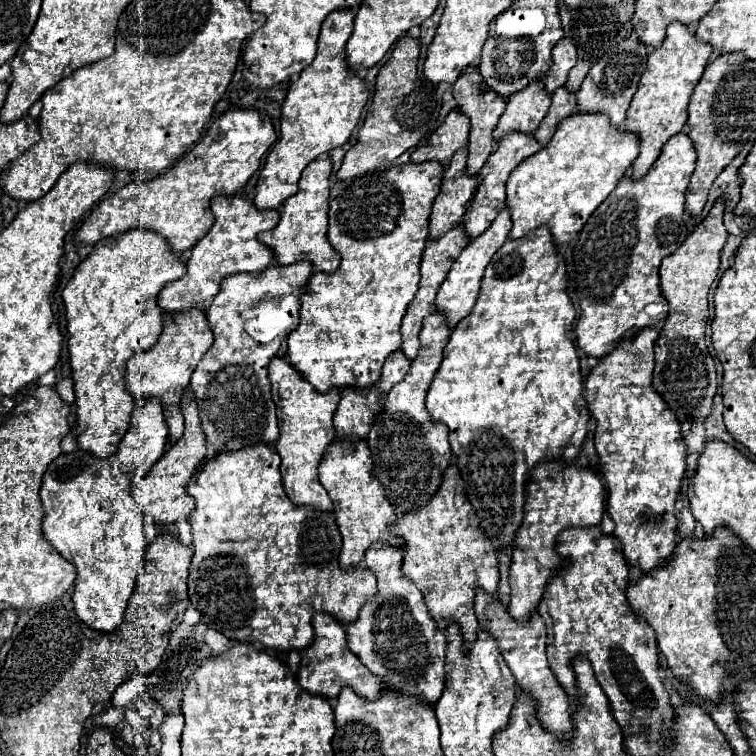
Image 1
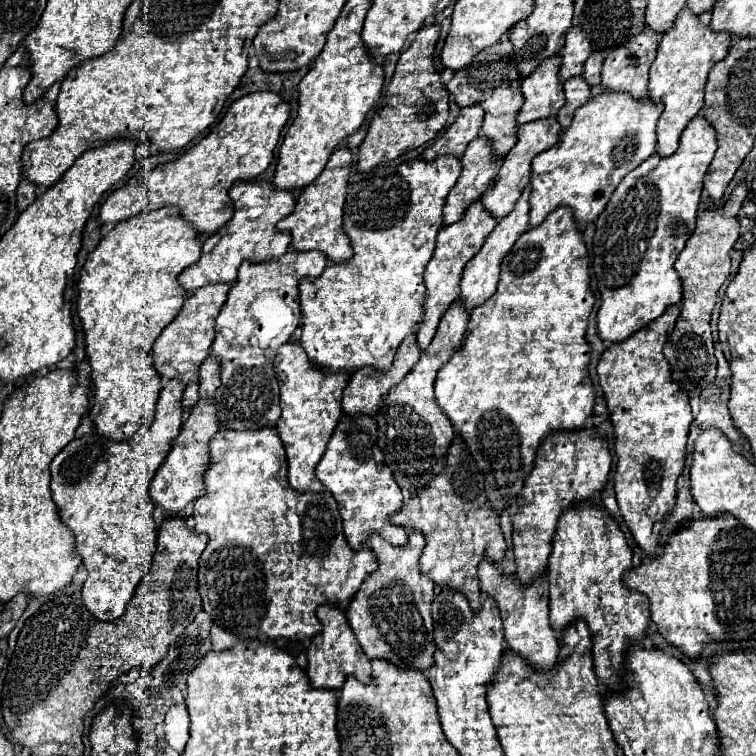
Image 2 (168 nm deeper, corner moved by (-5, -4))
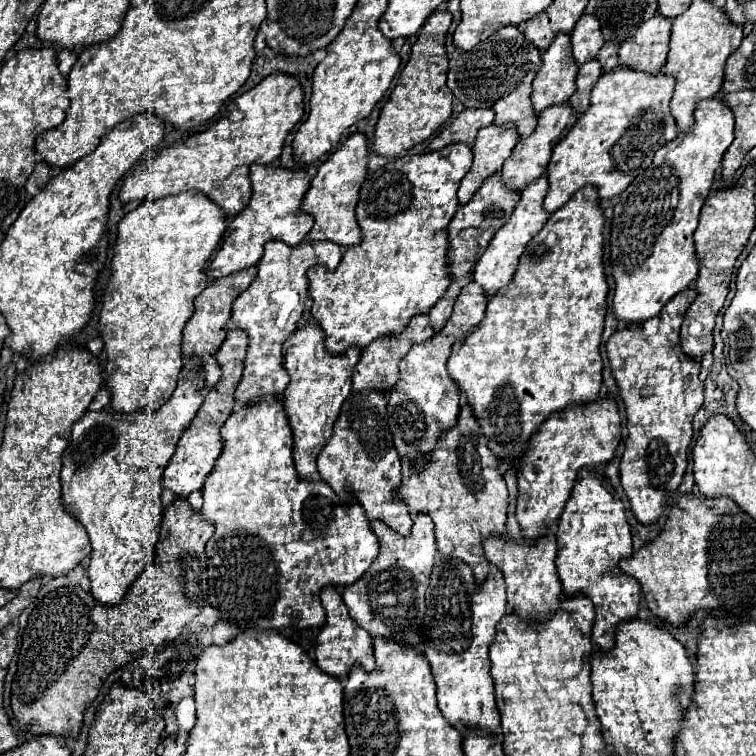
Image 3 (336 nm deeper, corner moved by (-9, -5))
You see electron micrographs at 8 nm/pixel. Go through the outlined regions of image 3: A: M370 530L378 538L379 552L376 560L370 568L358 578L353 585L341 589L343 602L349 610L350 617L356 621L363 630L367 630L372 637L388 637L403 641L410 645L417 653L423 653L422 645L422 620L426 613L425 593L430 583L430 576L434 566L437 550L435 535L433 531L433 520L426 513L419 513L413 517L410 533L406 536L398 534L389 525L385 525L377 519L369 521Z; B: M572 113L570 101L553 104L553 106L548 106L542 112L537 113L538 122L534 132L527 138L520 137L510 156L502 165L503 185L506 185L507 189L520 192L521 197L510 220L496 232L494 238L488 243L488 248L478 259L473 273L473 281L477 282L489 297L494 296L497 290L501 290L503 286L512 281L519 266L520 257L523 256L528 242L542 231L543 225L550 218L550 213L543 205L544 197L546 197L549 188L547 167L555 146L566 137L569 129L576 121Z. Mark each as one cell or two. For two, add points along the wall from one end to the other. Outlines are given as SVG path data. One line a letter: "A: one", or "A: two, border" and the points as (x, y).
A: one
B: two, border (546, 173), (544, 172), (519, 191)

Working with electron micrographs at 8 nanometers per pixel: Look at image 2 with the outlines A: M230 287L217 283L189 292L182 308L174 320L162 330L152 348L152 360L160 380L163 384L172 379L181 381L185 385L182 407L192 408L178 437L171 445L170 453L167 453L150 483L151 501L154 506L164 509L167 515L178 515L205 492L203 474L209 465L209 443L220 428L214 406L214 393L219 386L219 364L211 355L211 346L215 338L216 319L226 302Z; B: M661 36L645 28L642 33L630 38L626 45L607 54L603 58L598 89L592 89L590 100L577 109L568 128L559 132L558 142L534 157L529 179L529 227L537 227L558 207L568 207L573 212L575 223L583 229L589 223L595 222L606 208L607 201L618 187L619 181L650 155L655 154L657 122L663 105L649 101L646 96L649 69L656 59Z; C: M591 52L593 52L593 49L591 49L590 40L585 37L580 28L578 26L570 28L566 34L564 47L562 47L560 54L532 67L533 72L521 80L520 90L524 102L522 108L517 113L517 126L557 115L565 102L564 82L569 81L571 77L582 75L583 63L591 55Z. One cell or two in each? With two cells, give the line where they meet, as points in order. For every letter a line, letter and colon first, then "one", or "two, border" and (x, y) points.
A: two, border (210, 353), (201, 363), (198, 370), (198, 399), (193, 408)
B: two, border (598, 89), (626, 92), (633, 98), (645, 99)
C: two, border (560, 55), (557, 78), (562, 84)

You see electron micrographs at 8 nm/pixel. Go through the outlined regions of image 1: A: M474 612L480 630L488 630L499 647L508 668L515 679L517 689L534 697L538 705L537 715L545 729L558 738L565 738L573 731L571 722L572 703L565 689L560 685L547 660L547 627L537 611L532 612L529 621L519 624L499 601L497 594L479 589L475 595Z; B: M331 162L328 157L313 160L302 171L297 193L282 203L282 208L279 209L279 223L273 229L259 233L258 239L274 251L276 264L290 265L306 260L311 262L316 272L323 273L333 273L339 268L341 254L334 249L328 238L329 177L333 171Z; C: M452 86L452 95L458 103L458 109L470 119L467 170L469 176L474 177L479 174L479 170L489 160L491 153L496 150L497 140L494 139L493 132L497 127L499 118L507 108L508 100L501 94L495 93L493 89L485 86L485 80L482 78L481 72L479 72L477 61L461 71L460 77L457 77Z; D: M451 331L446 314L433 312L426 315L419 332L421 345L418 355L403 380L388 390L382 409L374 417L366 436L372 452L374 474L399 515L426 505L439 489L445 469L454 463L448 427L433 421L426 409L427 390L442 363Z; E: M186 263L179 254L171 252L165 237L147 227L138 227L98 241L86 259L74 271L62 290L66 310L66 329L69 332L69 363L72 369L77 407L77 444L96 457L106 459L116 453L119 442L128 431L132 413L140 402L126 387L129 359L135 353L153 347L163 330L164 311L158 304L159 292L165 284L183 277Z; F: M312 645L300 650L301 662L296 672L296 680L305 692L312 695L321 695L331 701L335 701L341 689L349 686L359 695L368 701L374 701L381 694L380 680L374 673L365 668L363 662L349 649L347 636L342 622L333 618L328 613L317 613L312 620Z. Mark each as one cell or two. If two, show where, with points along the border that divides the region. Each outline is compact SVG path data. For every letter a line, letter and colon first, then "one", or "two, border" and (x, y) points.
A: one
B: one
C: one
D: one
E: one
F: one

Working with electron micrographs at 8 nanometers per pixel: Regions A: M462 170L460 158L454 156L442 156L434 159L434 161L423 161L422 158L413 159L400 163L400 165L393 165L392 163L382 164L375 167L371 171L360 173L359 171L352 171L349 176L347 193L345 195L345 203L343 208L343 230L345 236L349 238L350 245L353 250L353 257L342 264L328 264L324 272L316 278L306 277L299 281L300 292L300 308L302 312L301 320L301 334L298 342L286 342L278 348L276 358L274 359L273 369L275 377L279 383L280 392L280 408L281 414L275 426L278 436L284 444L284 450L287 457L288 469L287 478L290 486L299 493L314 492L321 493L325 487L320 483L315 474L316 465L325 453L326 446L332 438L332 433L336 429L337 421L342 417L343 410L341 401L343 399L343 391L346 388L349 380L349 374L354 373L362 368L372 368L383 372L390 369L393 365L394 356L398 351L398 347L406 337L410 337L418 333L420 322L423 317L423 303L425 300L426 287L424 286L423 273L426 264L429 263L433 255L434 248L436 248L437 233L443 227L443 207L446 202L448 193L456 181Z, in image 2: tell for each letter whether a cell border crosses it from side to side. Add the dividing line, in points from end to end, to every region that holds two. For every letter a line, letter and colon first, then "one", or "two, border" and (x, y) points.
A: two, border (298, 341), (307, 357), (320, 370), (325, 373), (341, 371), (349, 373)

